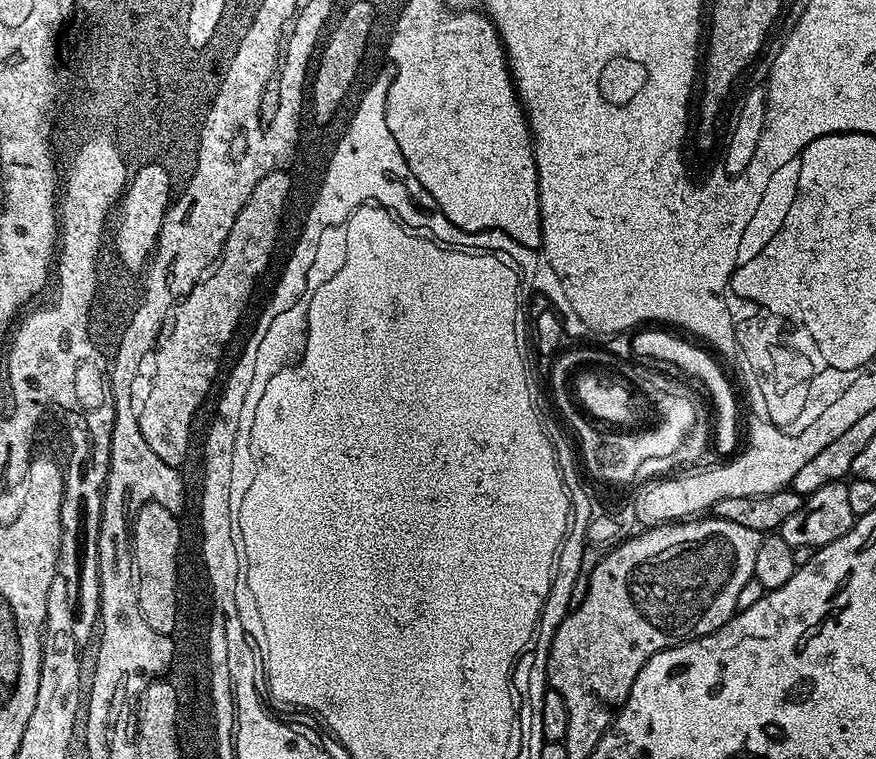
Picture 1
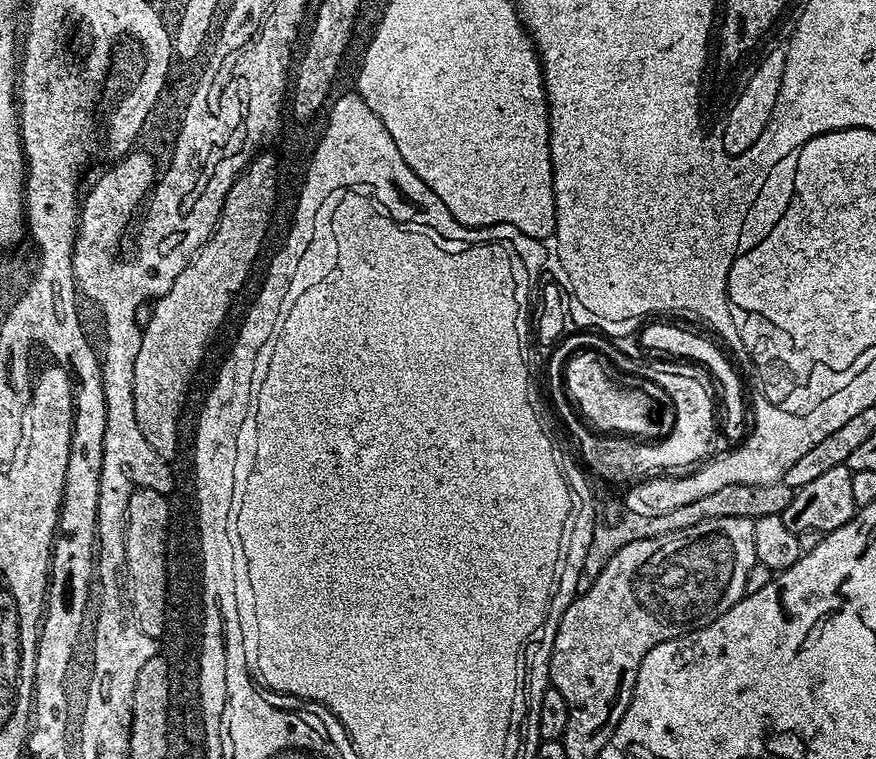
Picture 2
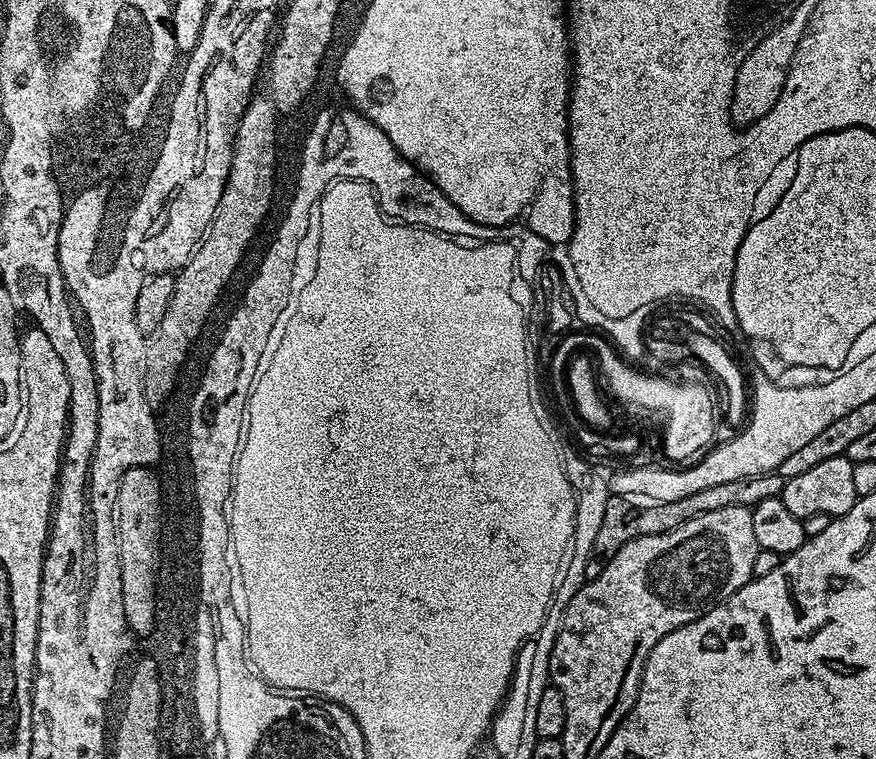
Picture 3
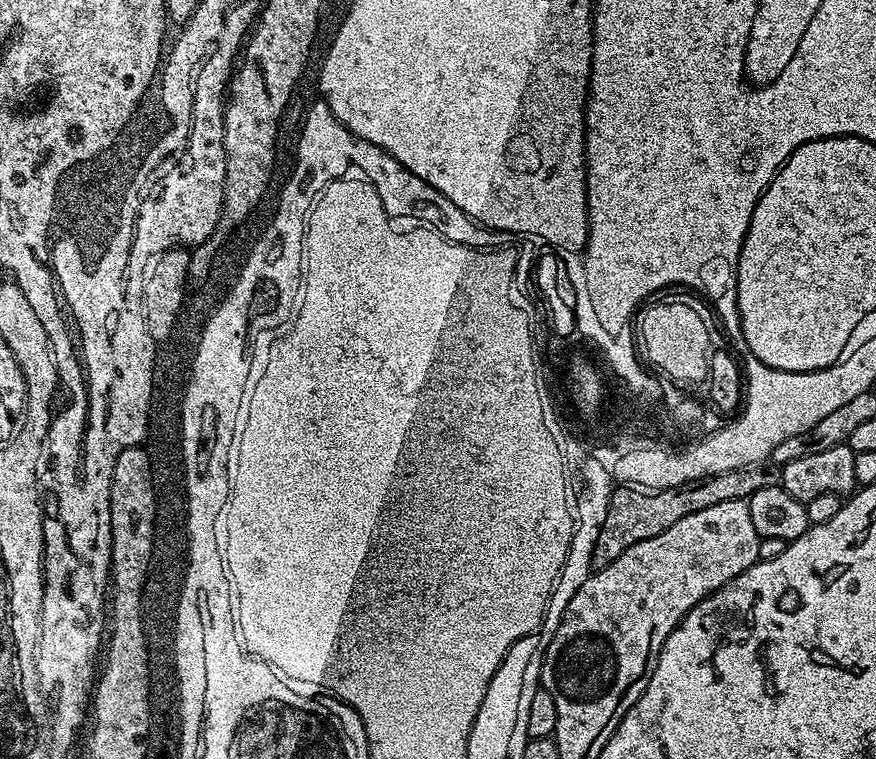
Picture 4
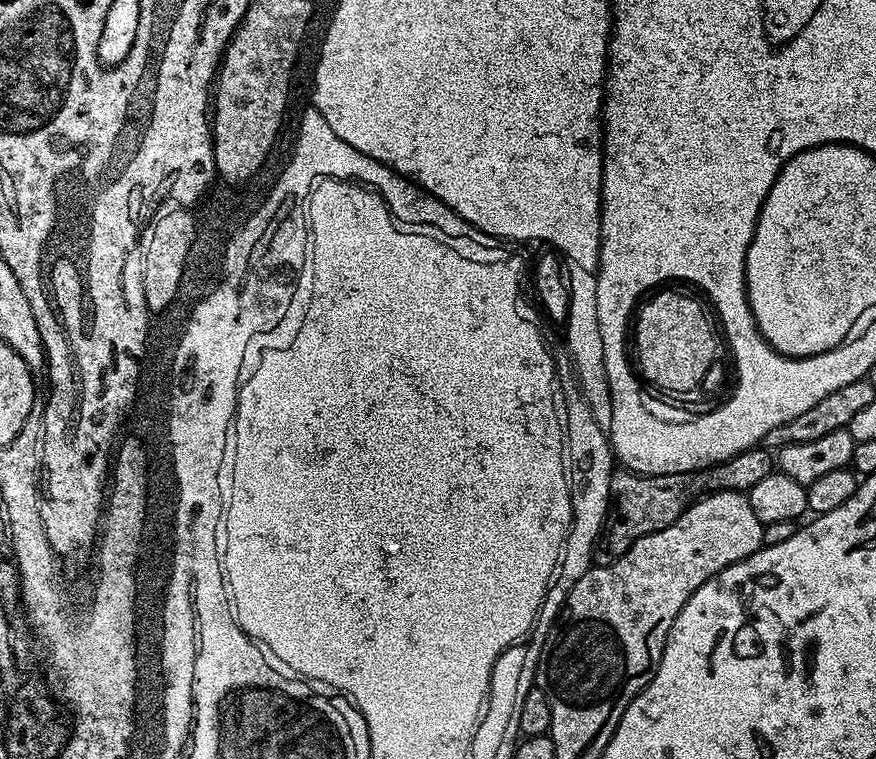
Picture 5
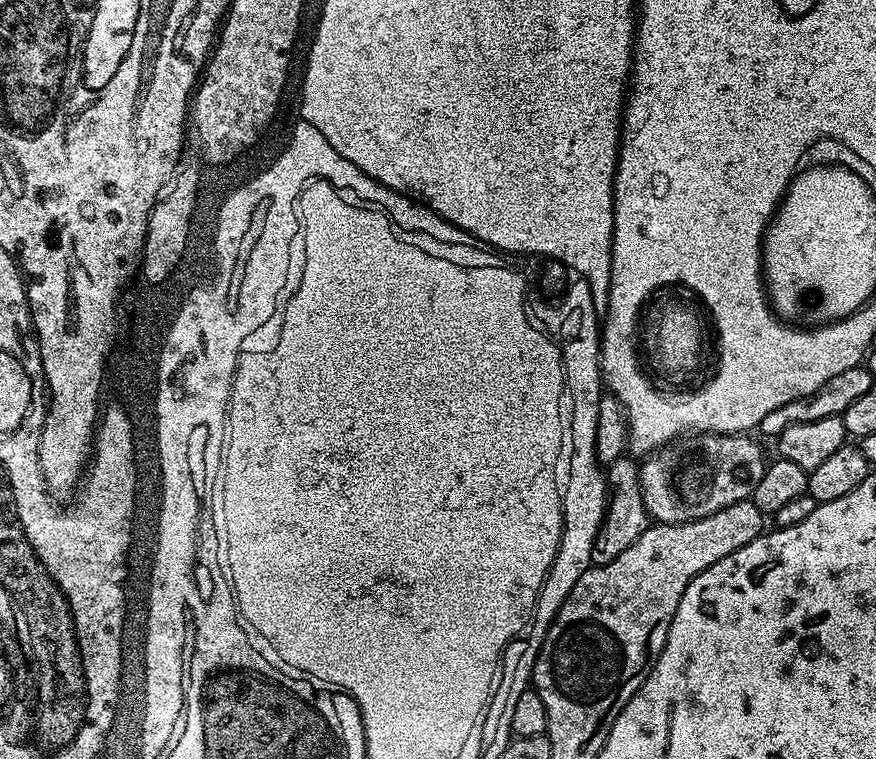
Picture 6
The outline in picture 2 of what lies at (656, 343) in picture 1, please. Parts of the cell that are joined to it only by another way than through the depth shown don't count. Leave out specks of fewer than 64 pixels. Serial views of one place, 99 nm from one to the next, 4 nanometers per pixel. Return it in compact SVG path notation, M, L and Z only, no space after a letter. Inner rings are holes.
M676 324L668 328L647 328L644 326L638 334L640 336L641 346L656 354L660 354L670 360L684 360L688 364L693 364L693 375L700 378L704 376L712 376L714 378L714 386L720 390L722 398L722 408L720 408L722 416L725 419L725 429L723 437L738 442L745 435L744 429L741 426L744 408L746 412L746 402L742 400L742 388L740 380L732 368L731 364L726 360L727 355L712 342L709 337L703 336L701 333L688 331L685 328L679 327Z

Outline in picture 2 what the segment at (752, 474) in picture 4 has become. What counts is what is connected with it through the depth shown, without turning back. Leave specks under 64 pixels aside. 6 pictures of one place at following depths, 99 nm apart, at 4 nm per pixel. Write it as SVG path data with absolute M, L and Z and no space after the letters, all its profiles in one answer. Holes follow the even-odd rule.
M759 484L746 486L722 486L722 490L714 490L714 494L706 494L687 506L678 506L675 510L666 510L666 514L647 516L634 514L634 510L626 507L623 499L607 500L606 497L597 495L592 505L592 537L590 550L586 550L586 560L582 565L581 577L578 578L580 592L590 590L594 578L622 550L622 546L630 546L630 542L638 542L646 538L674 534L674 530L686 530L690 526L698 526L698 522L706 522L710 518L750 518L755 522L758 518L767 516L783 516L786 506L790 506L794 489L785 484Z

